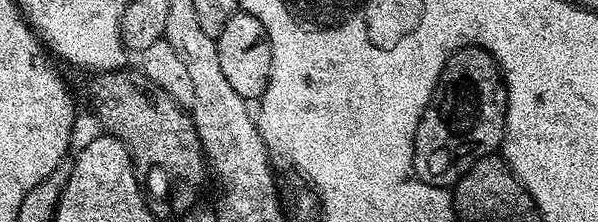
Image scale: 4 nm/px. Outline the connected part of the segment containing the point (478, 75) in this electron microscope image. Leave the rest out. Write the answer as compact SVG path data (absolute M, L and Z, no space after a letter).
M481 47L458 48L446 61L416 130L416 176L423 183L451 188L476 162L503 144L507 112L508 89L494 57Z

